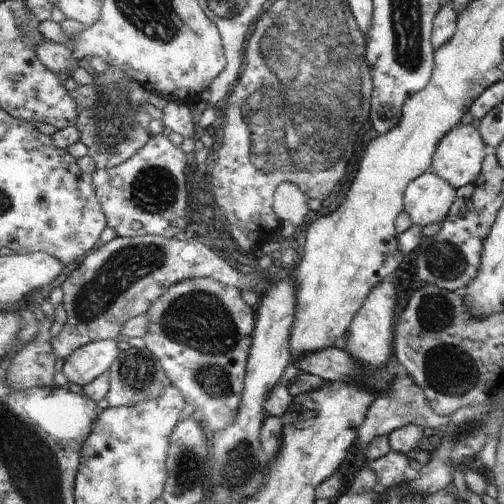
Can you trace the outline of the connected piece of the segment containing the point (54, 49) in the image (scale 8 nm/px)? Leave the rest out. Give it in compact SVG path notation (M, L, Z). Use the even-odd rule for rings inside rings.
M46 39L41 41L35 47L35 52L38 53L39 60L50 68L55 74L63 74L69 76L75 66L77 66L77 56L71 48L67 48L63 43L56 43Z

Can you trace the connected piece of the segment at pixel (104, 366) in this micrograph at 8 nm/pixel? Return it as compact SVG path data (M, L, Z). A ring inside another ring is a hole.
M116 340L92 342L78 348L66 361L62 371L79 386L87 386L99 376L107 373L119 358Z

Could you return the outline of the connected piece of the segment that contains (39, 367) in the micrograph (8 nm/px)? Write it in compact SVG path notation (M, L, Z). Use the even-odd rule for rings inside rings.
M44 316L37 328L37 340L27 344L11 362L7 380L22 390L35 387L55 387L55 362L57 355L51 346L49 329L53 320Z

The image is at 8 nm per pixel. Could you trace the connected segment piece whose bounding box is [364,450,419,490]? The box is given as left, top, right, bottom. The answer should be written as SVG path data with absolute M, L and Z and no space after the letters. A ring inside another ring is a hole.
M392 450L388 456L377 460L366 461L365 466L371 468L377 474L379 489L397 488L405 483L410 483L419 476L419 471L414 466L415 461L401 452Z

